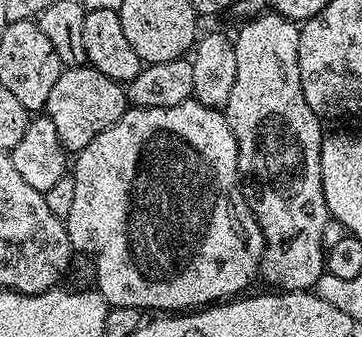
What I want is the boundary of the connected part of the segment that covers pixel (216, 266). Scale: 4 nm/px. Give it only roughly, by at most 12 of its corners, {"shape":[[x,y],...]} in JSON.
{"shape":[[132,108],[73,160],[72,249],[112,308],[259,276],[226,115]]}

